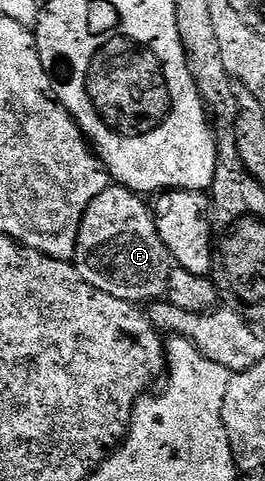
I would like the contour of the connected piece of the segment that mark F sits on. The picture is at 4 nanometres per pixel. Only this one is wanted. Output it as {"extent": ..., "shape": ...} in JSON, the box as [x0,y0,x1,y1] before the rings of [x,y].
{"extent":[74,186,174,302],"shape":[[[109,186],[90,202],[86,214],[80,222],[76,235],[76,254],[74,267],[84,281],[114,298],[122,298],[133,302],[155,302],[167,293],[168,279],[174,267],[170,250],[162,242],[158,234],[156,217],[153,209],[144,205],[145,197],[123,186]]]}

